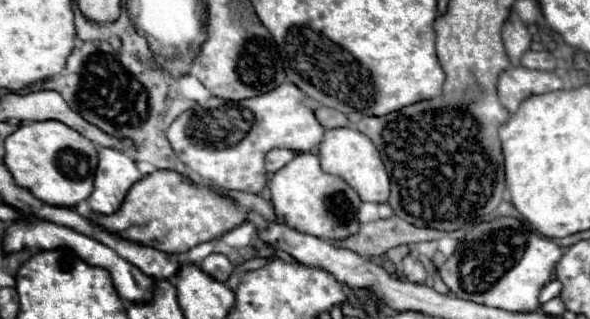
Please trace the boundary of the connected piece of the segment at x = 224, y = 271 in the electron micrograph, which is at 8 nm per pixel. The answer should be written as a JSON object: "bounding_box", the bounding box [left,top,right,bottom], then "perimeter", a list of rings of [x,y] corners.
{"bounding_box":[201,254,233,282],"perimeter":[[[209,254],[203,262],[201,262],[201,270],[205,274],[209,274],[211,278],[219,280],[219,282],[227,282],[231,272],[233,272],[233,264],[227,260],[227,256],[223,254]]]}

